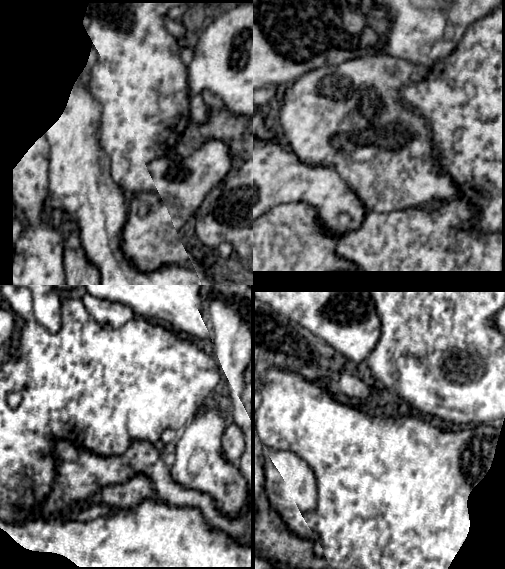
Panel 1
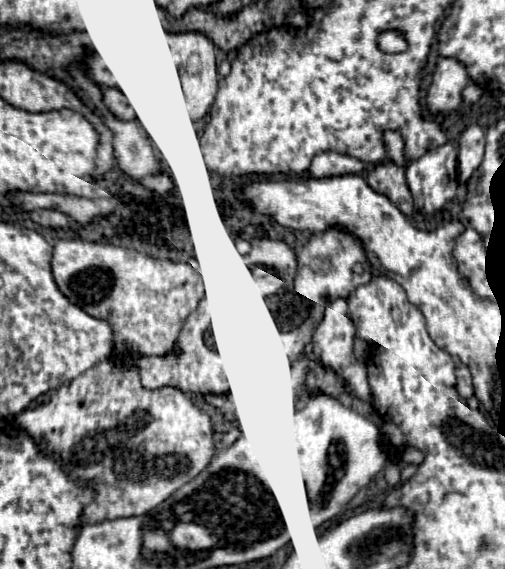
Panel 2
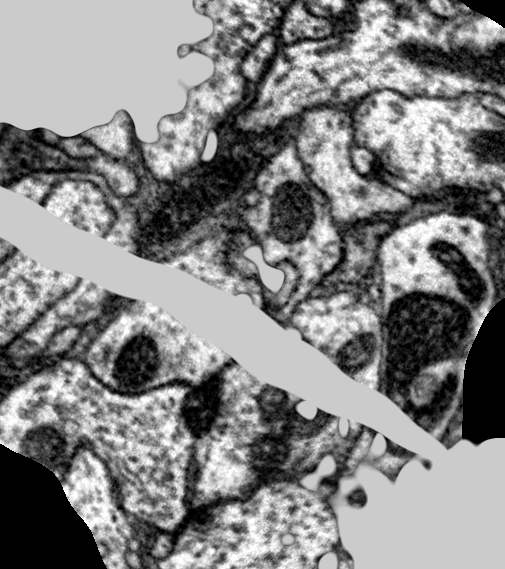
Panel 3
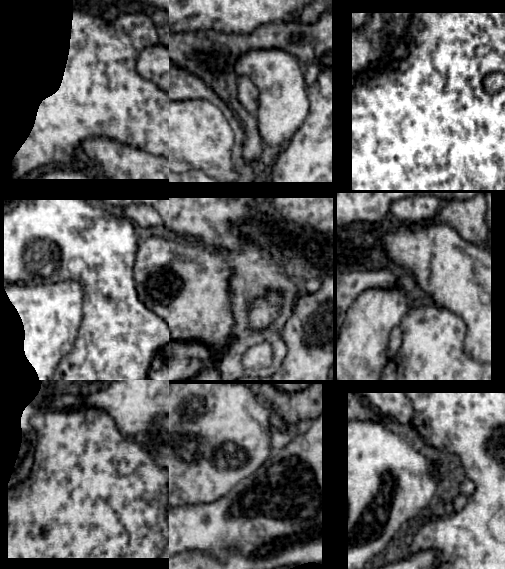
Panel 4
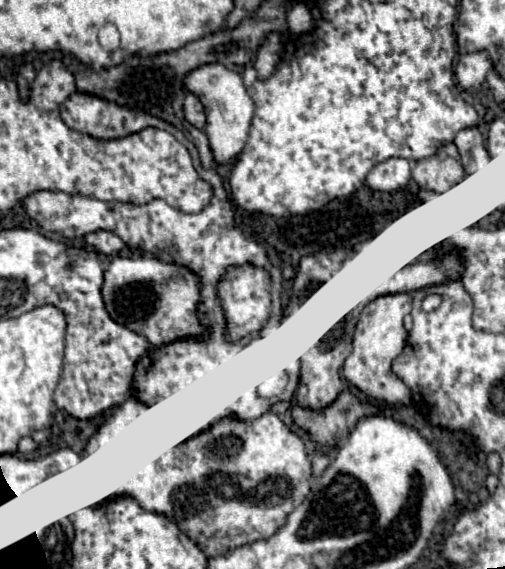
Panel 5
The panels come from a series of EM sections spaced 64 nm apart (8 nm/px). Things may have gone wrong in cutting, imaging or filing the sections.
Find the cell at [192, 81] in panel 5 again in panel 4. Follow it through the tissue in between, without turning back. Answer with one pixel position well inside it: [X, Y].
[283, 103]

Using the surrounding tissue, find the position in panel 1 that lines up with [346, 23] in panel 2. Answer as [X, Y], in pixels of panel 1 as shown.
[36, 434]

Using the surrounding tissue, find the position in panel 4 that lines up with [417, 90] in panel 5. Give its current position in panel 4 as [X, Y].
[488, 133]

